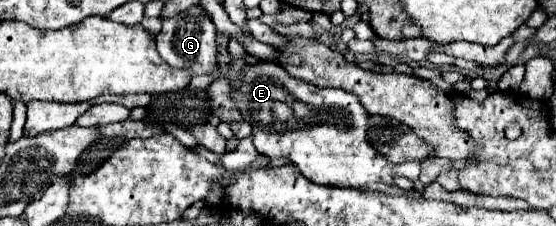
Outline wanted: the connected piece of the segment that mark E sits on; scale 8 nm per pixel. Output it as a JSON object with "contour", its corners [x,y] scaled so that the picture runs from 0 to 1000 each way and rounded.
{"contour":[[[469,270],[437,323],[419,385],[419,420],[441,535],[455,562],[455,633],[466,686],[480,704],[520,704],[563,810],[649,836],[664,810],[710,819],[710,783],[754,792],[754,712],[703,721],[664,642],[664,500],[656,500],[635,412],[570,394],[567,376],[523,341],[505,288]]]}

